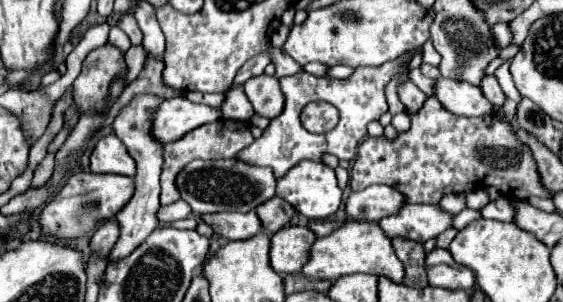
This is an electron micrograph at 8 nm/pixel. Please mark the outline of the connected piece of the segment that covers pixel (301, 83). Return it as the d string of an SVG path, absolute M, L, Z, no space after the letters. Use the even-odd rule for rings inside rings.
M416 50L402 54L398 60L382 64L378 68L370 68L370 66L360 66L354 70L354 74L350 78L338 80L338 78L328 78L328 76L312 76L306 72L300 72L296 76L286 76L284 80L280 80L282 92L286 96L286 104L280 116L270 120L270 126L264 130L264 134L254 140L248 148L240 150L236 154L236 160L250 164L250 166L268 166L272 168L276 178L282 178L292 166L296 166L300 160L314 160L320 162L322 154L334 154L340 160L354 160L356 156L356 148L360 144L360 140L366 136L366 126L372 120L378 120L386 110L386 96L384 96L384 88L388 84L388 80L400 70L400 66L404 62L410 62ZM314 100L324 100L334 104L340 110L340 122L336 124L336 128L332 132L326 134L312 134L308 132L302 124L300 124L300 112L308 102Z

